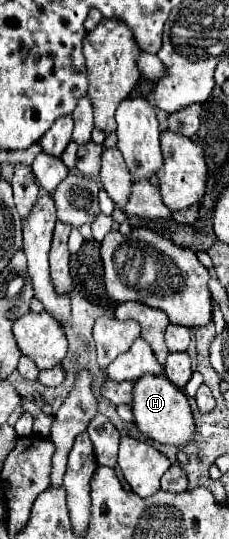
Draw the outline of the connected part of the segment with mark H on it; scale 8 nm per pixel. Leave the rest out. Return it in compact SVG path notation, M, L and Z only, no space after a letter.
M145 375L135 381L133 415L139 431L157 443L185 447L187 443L195 441L195 419L189 407L189 399L165 375Z

